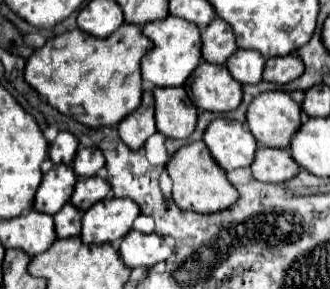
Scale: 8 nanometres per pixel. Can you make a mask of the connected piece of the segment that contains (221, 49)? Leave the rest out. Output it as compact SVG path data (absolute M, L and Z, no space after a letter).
M215 18L201 32L201 40L203 40L203 48L201 48L203 50L203 60L213 62L213 64L225 64L225 60L237 48L231 26L221 18Z

